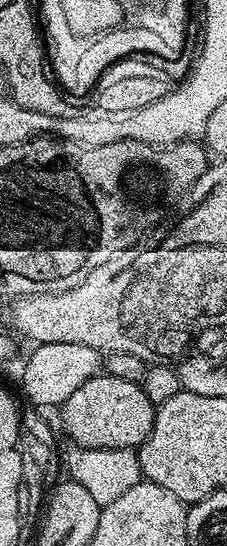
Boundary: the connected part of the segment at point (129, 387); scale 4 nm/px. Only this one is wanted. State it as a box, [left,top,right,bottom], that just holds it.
[61,374,156,449]

